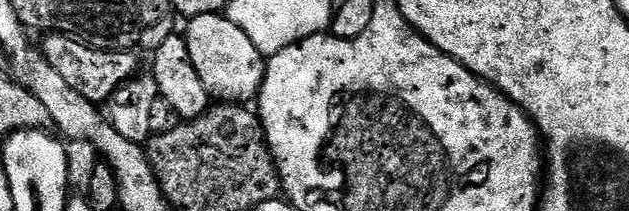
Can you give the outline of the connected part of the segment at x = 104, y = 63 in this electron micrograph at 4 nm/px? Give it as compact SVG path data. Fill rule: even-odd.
M49 32L42 44L44 58L78 91L78 95L86 95L86 99L97 103L107 102L109 97L118 91L132 77L137 76L136 53L132 51L109 51L107 49L93 49L91 45L72 35Z

